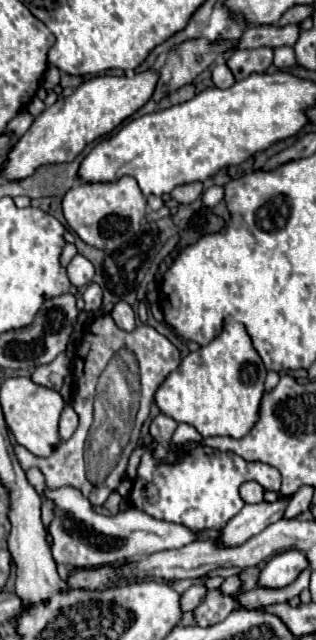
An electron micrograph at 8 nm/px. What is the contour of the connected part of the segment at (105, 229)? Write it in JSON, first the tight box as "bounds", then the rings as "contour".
{"bounds":[62,176,146,250],"contour":[[[124,176],[112,184],[76,184],[62,200],[62,210],[70,228],[90,246],[100,250],[116,250],[140,230],[146,214],[146,198],[134,178]]]}

